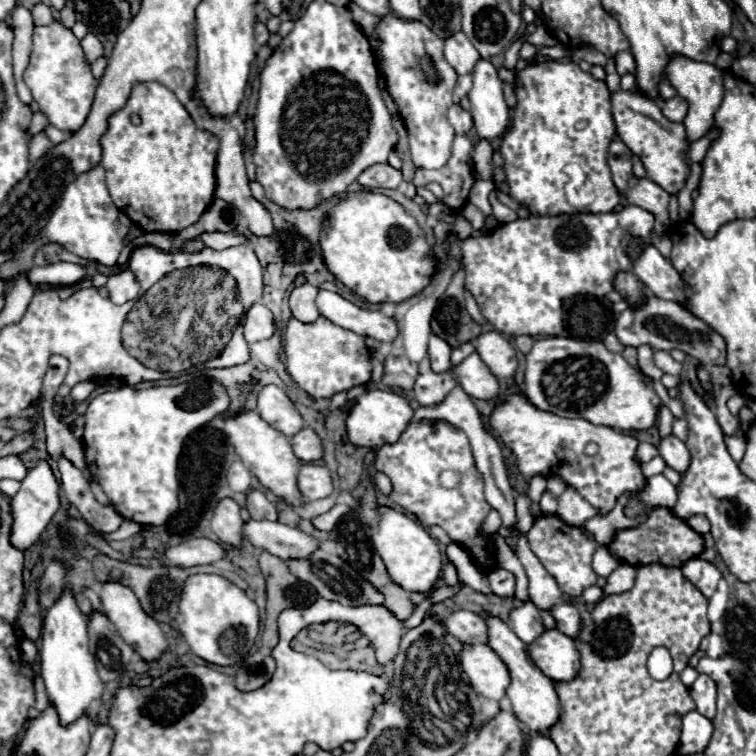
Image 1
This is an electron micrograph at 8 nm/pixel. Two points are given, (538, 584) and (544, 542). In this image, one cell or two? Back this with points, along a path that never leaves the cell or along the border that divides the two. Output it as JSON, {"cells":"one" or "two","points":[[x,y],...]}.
{"cells":"two","points":[[526,535],[529,548],[535,553],[539,562],[543,564],[545,570],[548,570],[549,574],[555,578],[566,598]]}

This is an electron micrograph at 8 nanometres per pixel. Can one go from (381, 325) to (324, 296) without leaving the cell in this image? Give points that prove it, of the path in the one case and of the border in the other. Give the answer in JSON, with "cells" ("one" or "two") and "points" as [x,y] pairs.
{"cells":"one","points":[[350,320]]}

